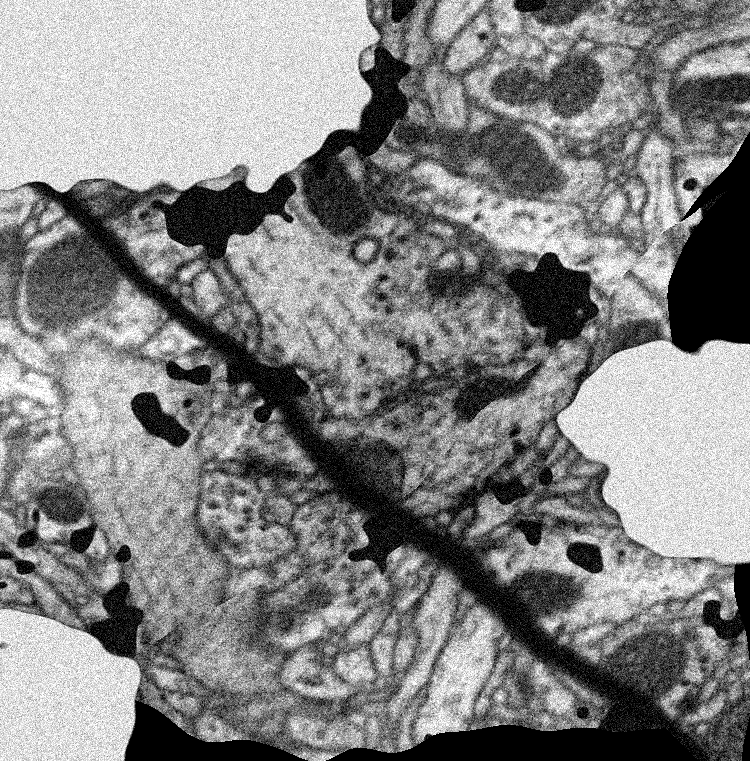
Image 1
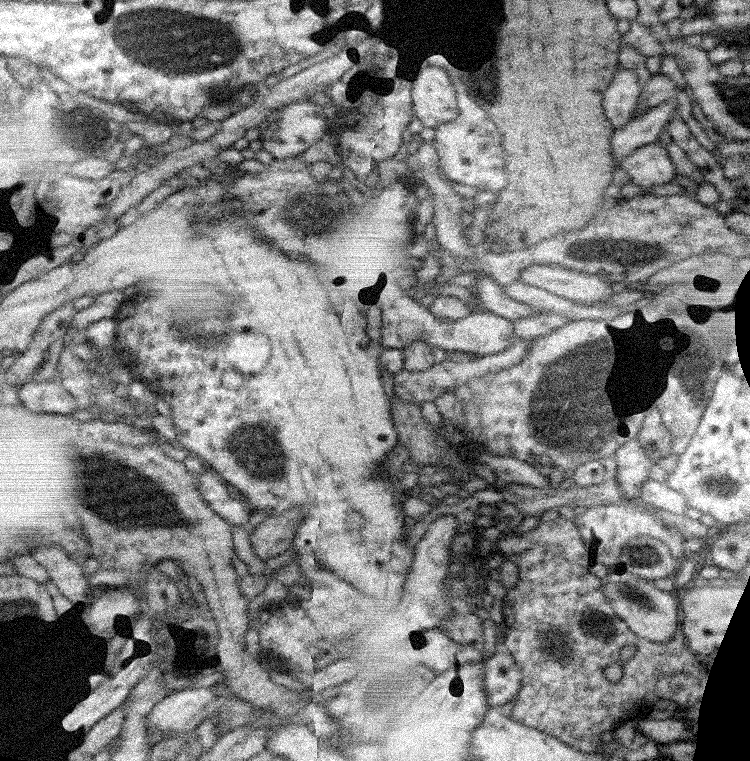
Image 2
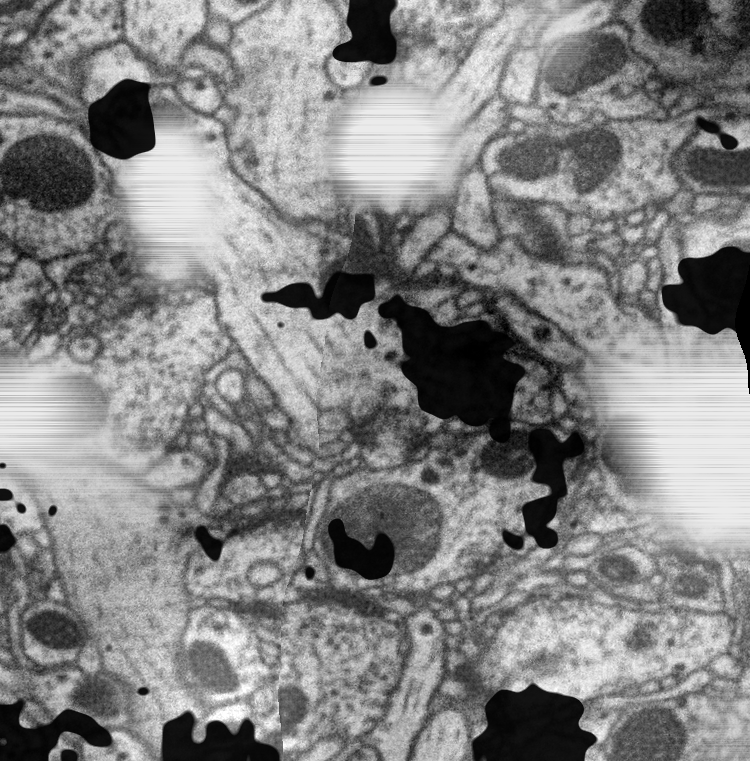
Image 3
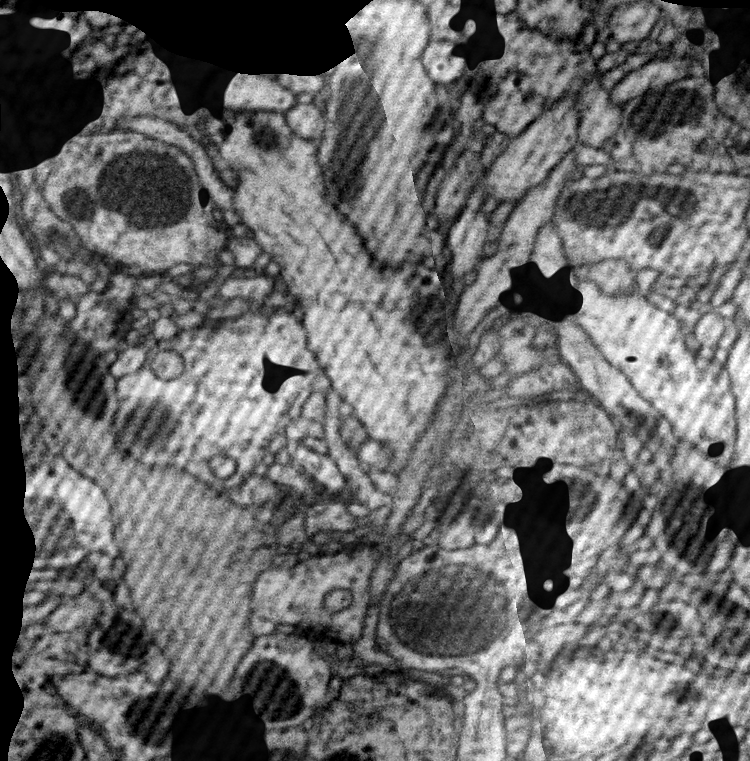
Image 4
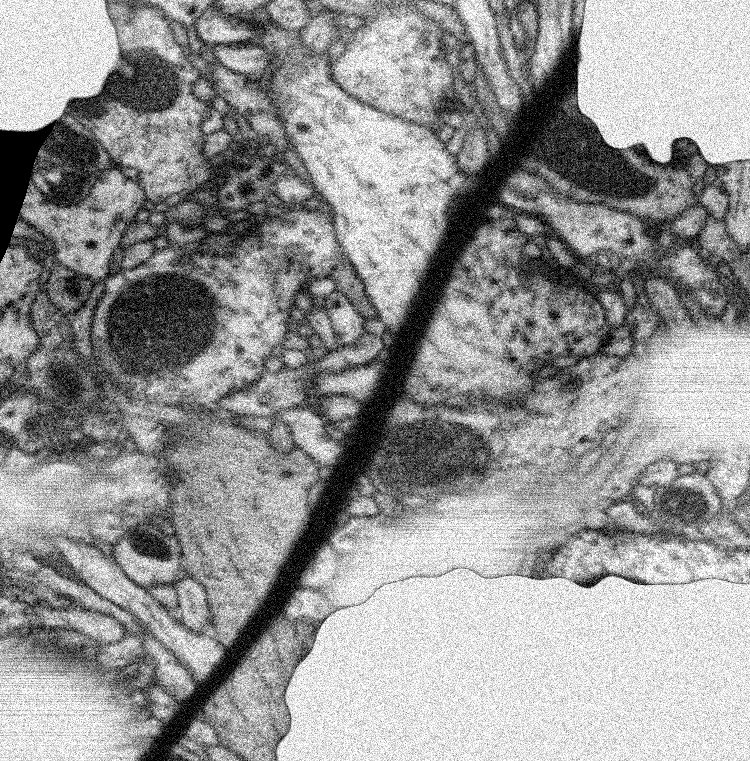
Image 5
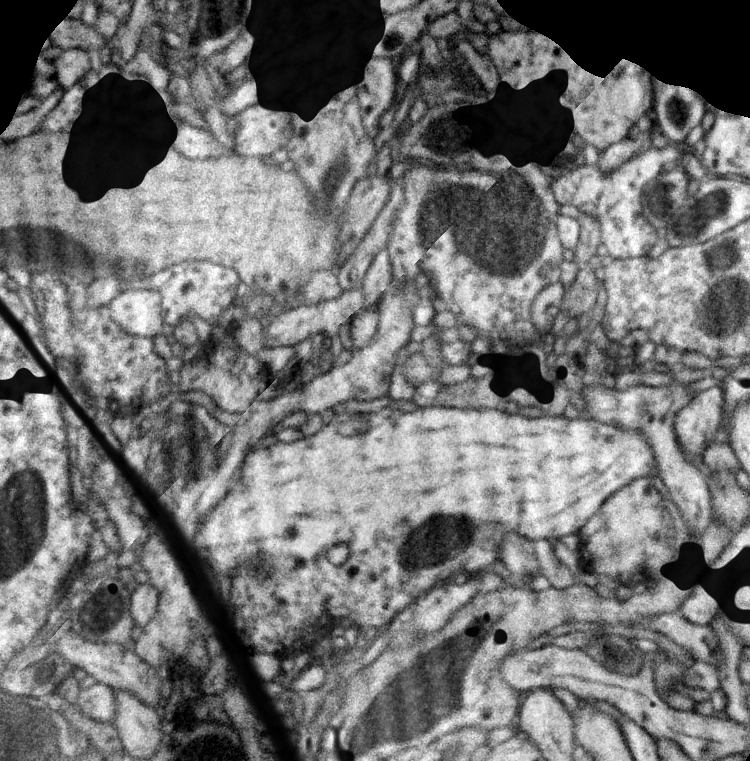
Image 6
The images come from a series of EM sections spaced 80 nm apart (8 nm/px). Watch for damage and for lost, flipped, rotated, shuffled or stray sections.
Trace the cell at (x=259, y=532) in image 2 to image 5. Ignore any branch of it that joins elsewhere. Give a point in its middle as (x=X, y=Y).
(x=472, y=160)

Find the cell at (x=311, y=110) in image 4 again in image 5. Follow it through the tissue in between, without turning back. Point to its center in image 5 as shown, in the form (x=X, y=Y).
(x=286, y=12)

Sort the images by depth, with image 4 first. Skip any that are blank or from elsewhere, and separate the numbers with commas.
4, 3, 1, 5, 6, 2

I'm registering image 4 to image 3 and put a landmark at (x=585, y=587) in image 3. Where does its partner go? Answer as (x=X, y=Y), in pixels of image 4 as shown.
(x=634, y=638)

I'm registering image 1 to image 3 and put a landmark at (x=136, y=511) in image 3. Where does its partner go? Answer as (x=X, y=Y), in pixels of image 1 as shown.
(x=145, y=377)

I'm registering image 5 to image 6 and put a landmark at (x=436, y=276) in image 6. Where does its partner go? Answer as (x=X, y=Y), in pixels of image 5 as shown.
(x=250, y=361)

